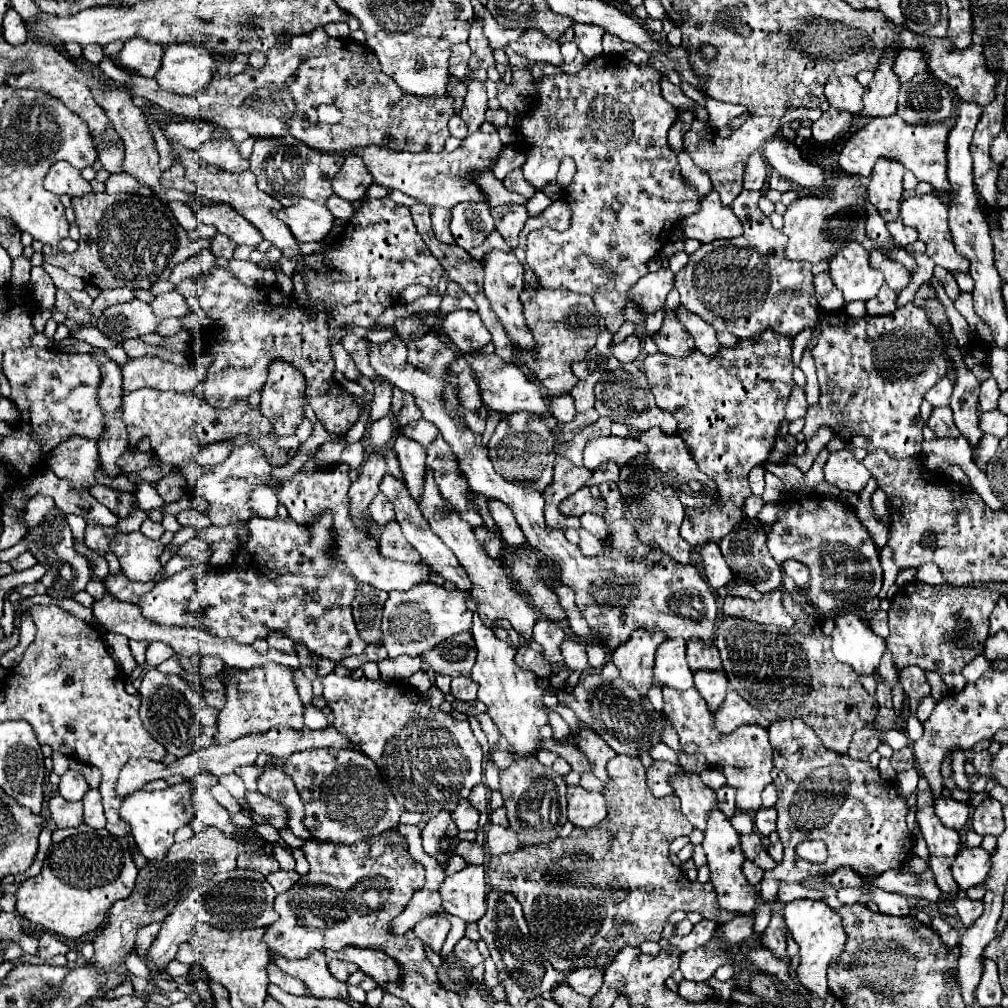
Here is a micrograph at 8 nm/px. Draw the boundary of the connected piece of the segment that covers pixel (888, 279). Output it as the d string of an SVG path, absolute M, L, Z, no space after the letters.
M877 251L871 253L871 267L883 271L885 283L887 283L895 293L899 293L899 291L901 291L903 287L907 287L909 281L911 281L911 275L907 275L907 269L905 269L899 261L893 261L893 259L885 257L883 253L877 253Z

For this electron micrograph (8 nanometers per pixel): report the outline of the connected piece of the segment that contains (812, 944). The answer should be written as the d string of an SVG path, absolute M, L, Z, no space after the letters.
M797 899L785 905L785 923L789 927L789 933L801 947L801 963L797 967L797 975L801 983L815 993L817 997L825 999L827 995L827 969L831 963L835 963L847 943L847 935L841 925L841 917L823 901L811 901L811 899Z

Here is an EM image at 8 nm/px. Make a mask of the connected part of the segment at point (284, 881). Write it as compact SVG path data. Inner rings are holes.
M278 870L276 872L273 872L273 875L269 877L265 877L269 883L271 883L271 887L275 889L275 893L279 895L279 893L285 893L291 885L295 885L297 881L299 881L299 875L295 873L295 871L284 871L284 870Z

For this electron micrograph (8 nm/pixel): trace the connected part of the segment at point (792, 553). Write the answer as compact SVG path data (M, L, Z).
M809 495L809 499L795 499L785 501L785 513L775 519L767 533L767 547L771 557L781 565L781 561L795 559L809 567L809 589L807 597L811 605L821 611L823 615L835 613L835 611L859 611L863 609L871 599L877 597L883 585L883 569L879 561L879 551L869 535L869 531L859 523L853 509L849 509L843 501L833 501L827 497Z

